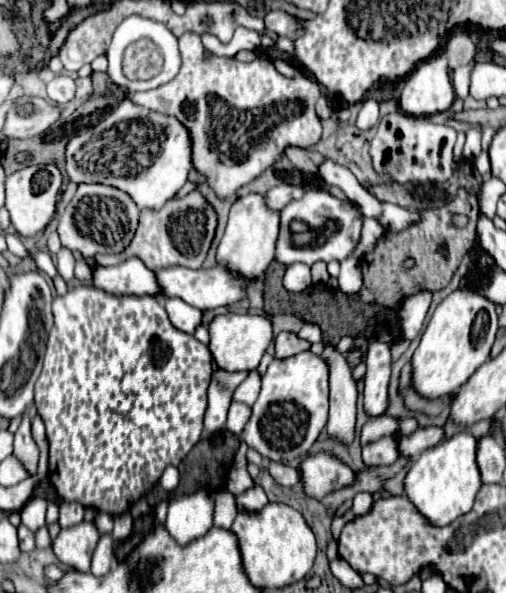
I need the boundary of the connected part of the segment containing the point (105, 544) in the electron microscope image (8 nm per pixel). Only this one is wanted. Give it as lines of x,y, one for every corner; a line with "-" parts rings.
104,534
94,550
94,556
92,556
92,574
94,576
104,576
110,566
112,566
112,560
114,560
114,548
112,548
112,536
110,534

